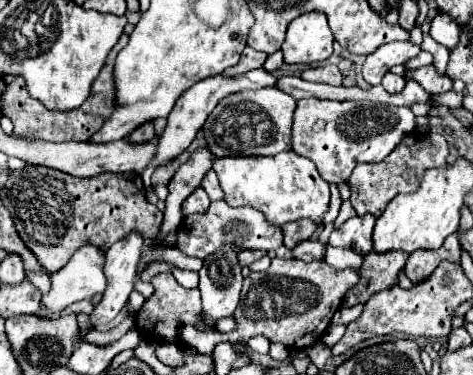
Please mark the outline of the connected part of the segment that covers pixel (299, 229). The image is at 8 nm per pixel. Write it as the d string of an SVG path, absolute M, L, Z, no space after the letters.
M298 219L294 223L282 225L282 231L284 231L284 245L288 249L294 249L300 241L306 241L312 237L312 233L316 231L316 225L310 223L310 219Z

